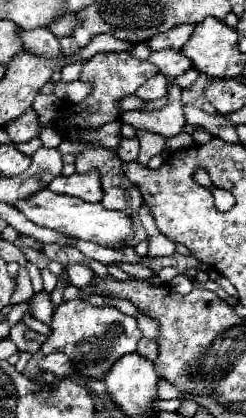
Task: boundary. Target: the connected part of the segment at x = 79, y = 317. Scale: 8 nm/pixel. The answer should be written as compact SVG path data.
M64 300L58 308L54 308L50 322L50 336L42 344L42 354L62 352L70 358L78 376L88 380L106 380L110 366L124 354L136 352L136 340L140 340L142 332L136 326L136 318L122 314L110 306L92 306L84 300Z

